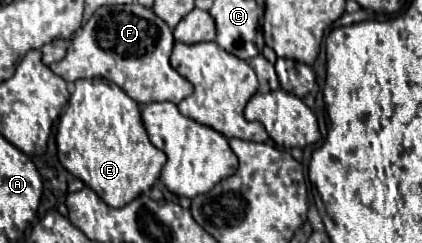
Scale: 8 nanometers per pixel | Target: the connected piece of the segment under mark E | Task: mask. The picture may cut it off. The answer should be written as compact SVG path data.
M79 79L57 127L59 163L85 181L107 205L123 207L149 191L165 165L165 153L155 149L141 123L139 105L115 83Z

